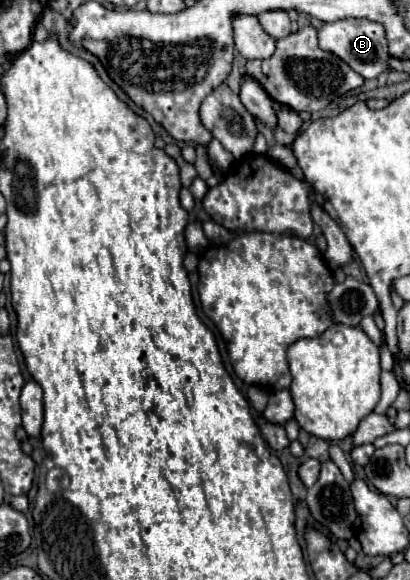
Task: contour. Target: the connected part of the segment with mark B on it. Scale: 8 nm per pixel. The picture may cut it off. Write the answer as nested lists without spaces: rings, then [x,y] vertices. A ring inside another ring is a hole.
[[[344,18],[332,24],[324,24],[318,30],[318,42],[322,50],[328,50],[336,54],[340,60],[350,64],[354,72],[358,72],[362,78],[378,78],[382,72],[388,70],[388,42],[384,36],[384,28],[376,22],[358,20],[358,18]]]

